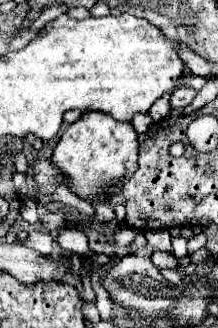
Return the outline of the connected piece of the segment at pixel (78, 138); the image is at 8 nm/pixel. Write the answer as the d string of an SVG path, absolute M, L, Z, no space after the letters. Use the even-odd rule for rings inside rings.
M85 112L75 124L69 124L53 152L53 162L65 172L71 190L89 202L105 200L137 170L137 132L131 122L117 122L105 112Z

